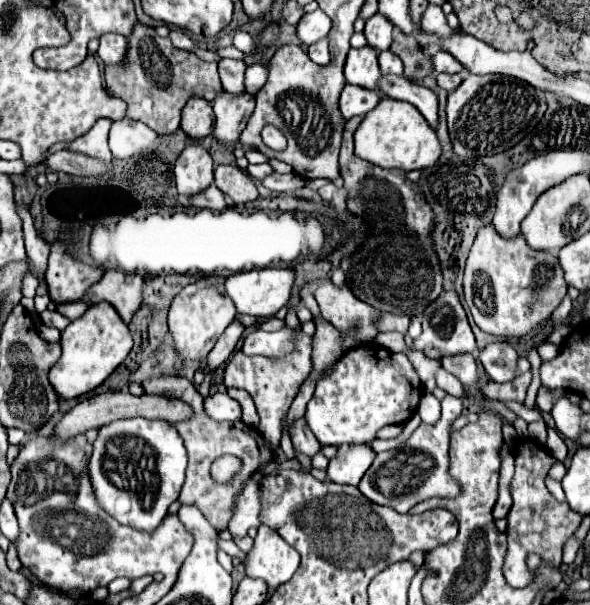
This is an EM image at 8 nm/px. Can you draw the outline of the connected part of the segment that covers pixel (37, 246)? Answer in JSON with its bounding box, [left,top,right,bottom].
[16,204,50,276]

